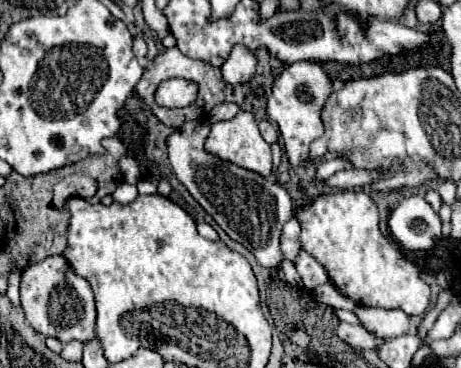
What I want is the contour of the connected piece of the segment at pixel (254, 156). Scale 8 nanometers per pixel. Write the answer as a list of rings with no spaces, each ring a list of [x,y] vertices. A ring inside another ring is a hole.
[[[239,111],[233,119],[229,121],[217,121],[211,125],[211,133],[205,141],[205,149],[225,161],[231,161],[243,169],[255,171],[263,177],[271,175],[271,147],[265,143],[265,139],[259,133],[257,121],[253,113],[249,111]]]

